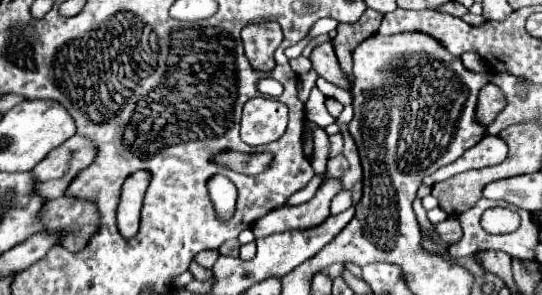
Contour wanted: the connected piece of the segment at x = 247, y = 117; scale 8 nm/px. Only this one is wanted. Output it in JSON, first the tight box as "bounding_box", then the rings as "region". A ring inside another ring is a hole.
{"bounding_box":[240,98,288,146],"region":[[[252,98],[244,104],[240,138],[250,146],[264,146],[282,136],[288,124],[286,104],[274,98]]]}

